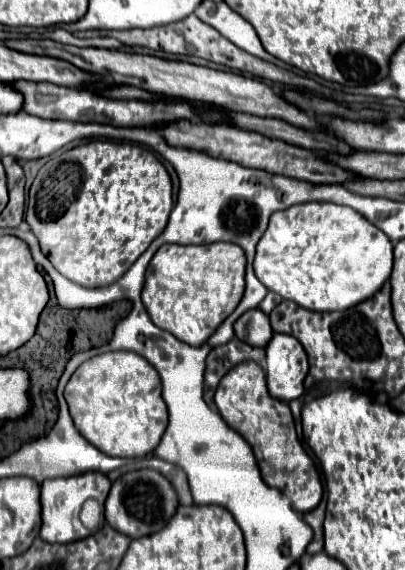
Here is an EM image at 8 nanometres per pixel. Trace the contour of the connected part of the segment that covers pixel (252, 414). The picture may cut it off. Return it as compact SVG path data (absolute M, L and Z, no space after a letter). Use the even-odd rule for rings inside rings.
M241 362L239 366L231 368L217 386L215 404L223 420L233 430L237 430L253 448L263 480L269 486L281 490L297 512L305 514L313 510L323 496L319 472L297 438L289 406L269 394L263 368L255 362Z

